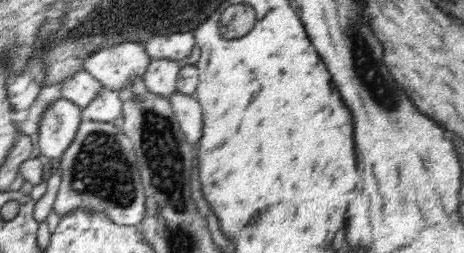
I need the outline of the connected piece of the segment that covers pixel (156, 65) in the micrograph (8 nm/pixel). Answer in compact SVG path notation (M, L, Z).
M151 59L144 70L145 84L149 91L167 98L175 92L179 82L179 64L171 59Z

